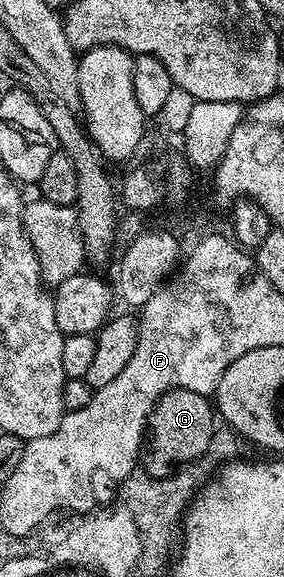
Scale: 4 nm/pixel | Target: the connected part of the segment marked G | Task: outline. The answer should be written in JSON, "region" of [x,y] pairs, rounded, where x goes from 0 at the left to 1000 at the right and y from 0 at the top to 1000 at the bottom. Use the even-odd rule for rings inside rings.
{"region":[[[599,676],[570,683],[535,707],[528,730],[514,735],[507,778],[493,787],[493,808],[539,828],[570,830],[690,799],[732,776],[761,740],[761,711],[722,683],[676,676]]]}

